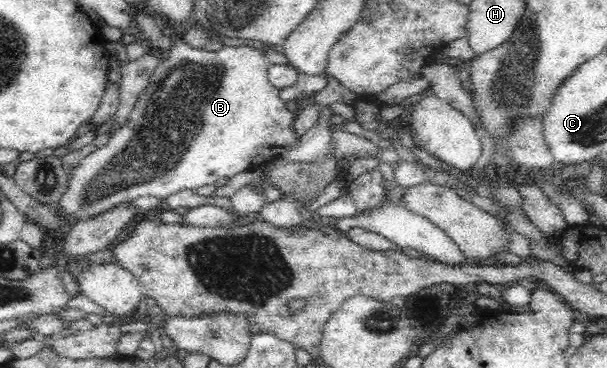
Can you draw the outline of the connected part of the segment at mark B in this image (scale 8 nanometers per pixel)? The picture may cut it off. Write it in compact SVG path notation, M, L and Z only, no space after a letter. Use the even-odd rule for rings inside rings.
M180 39L174 40L174 46L170 48L166 58L156 68L149 86L146 91L138 98L136 107L132 110L132 115L126 120L126 123L119 127L111 137L107 140L107 144L101 148L97 148L92 154L85 156L80 162L71 167L72 176L70 176L69 184L66 192L62 194L60 200L56 203L48 204L55 210L55 218L63 222L62 228L58 230L70 230L76 223L95 217L97 214L116 206L118 203L130 201L140 196L156 196L156 198L166 198L174 192L180 190L196 191L205 185L212 185L218 178L232 178L235 174L240 174L245 170L257 170L263 168L272 162L284 158L286 154L290 154L292 150L296 150L300 146L301 137L298 136L294 122L298 119L296 114L288 110L289 105L280 99L278 91L272 87L268 81L267 71L269 70L270 61L268 60L268 52L260 50L260 48L252 48L252 46L222 46L220 49L207 51L204 49L194 49L182 43Z

